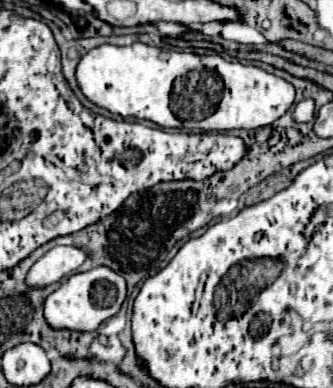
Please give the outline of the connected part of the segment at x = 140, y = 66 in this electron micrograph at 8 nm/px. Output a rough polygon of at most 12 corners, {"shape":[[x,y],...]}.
{"shape":[[106,43],[76,67],[122,117],[256,129],[292,83],[220,55]]}

